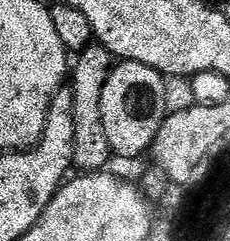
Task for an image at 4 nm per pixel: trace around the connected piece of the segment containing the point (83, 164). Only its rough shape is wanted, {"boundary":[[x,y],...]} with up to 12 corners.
{"boundary":[[92,43],[72,65],[74,141],[79,174],[112,161],[100,95],[112,54]]}

